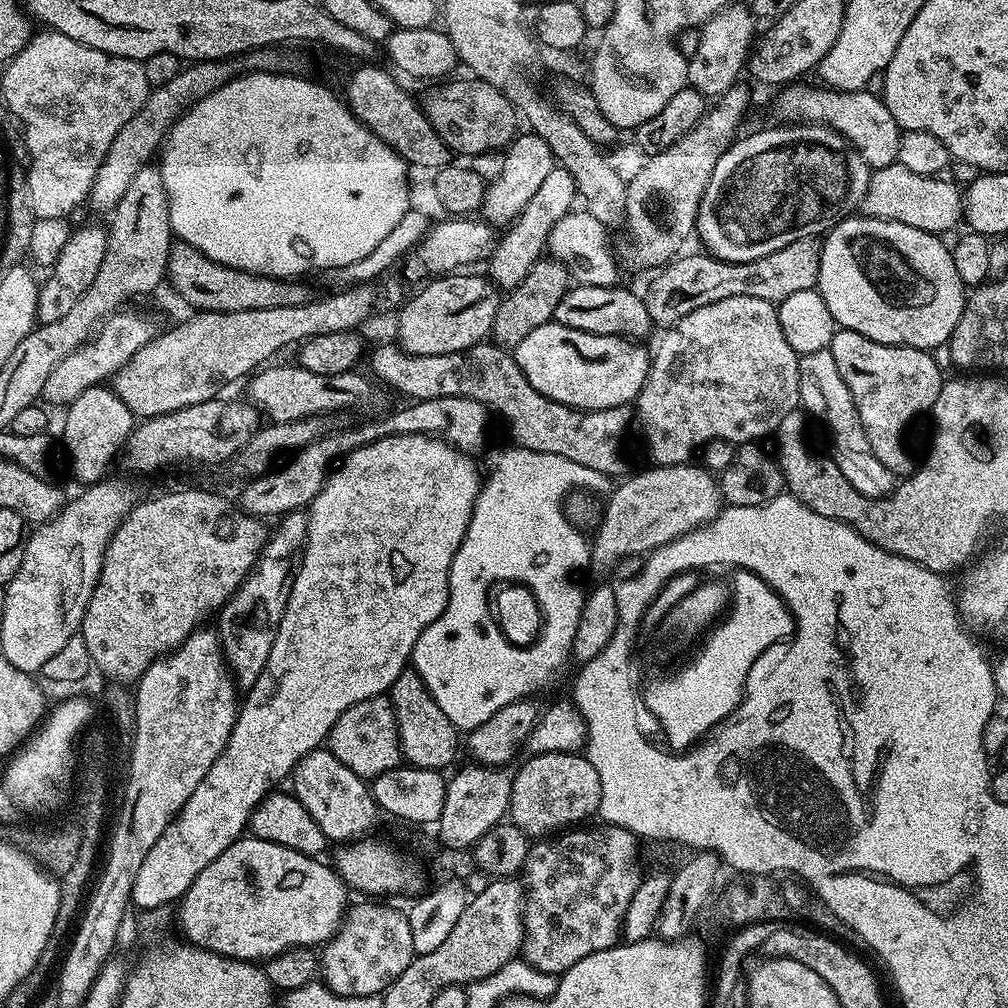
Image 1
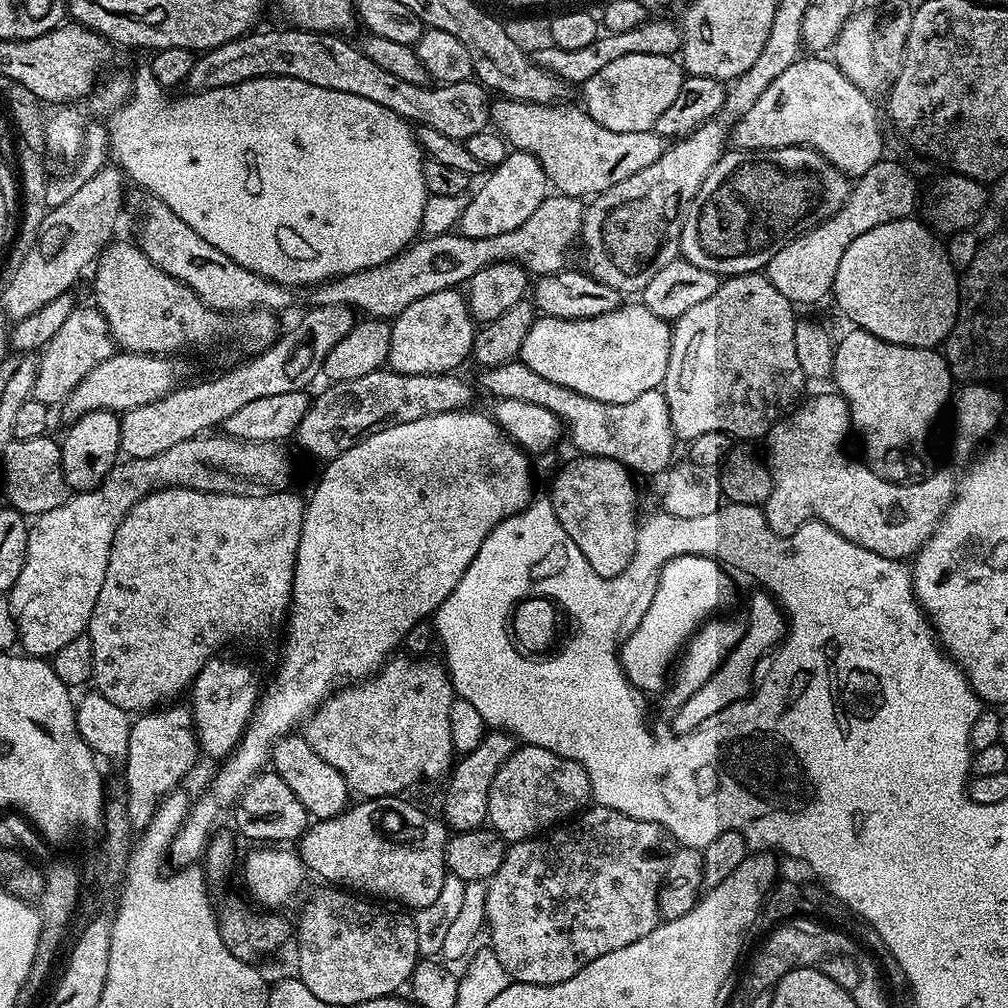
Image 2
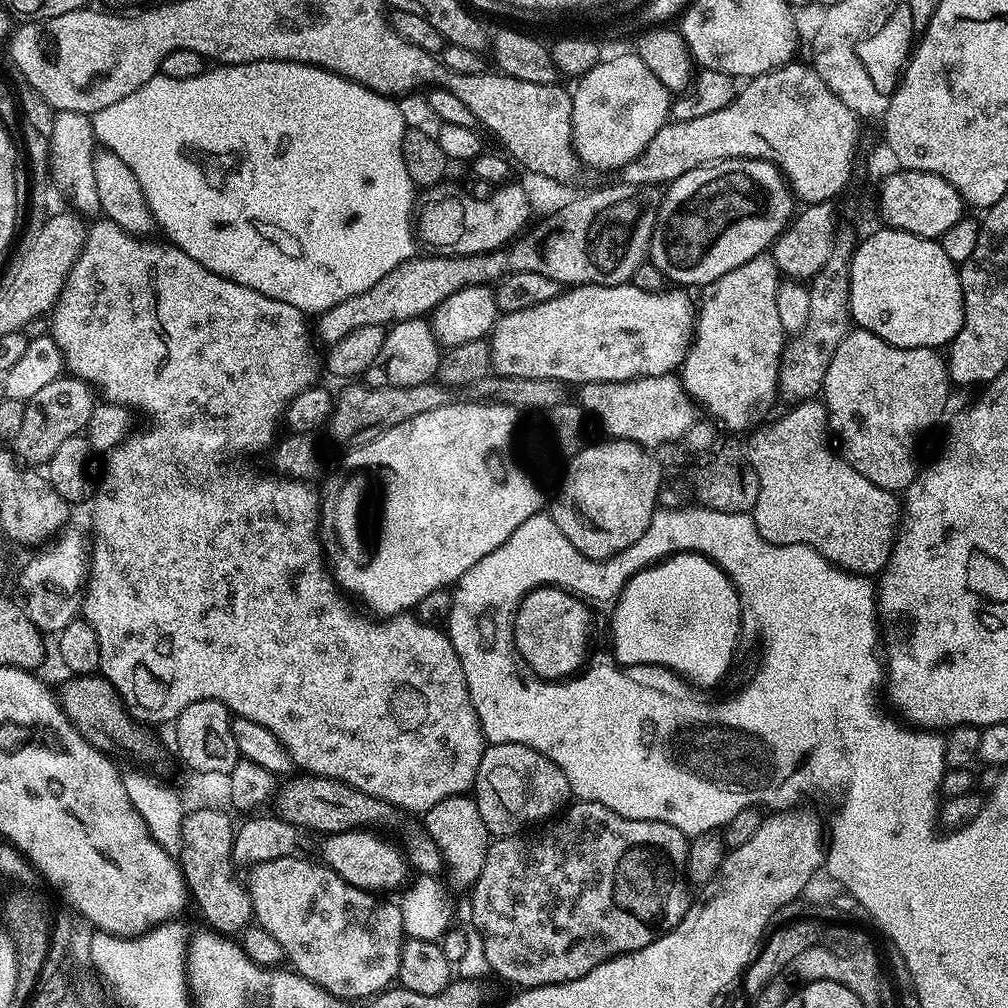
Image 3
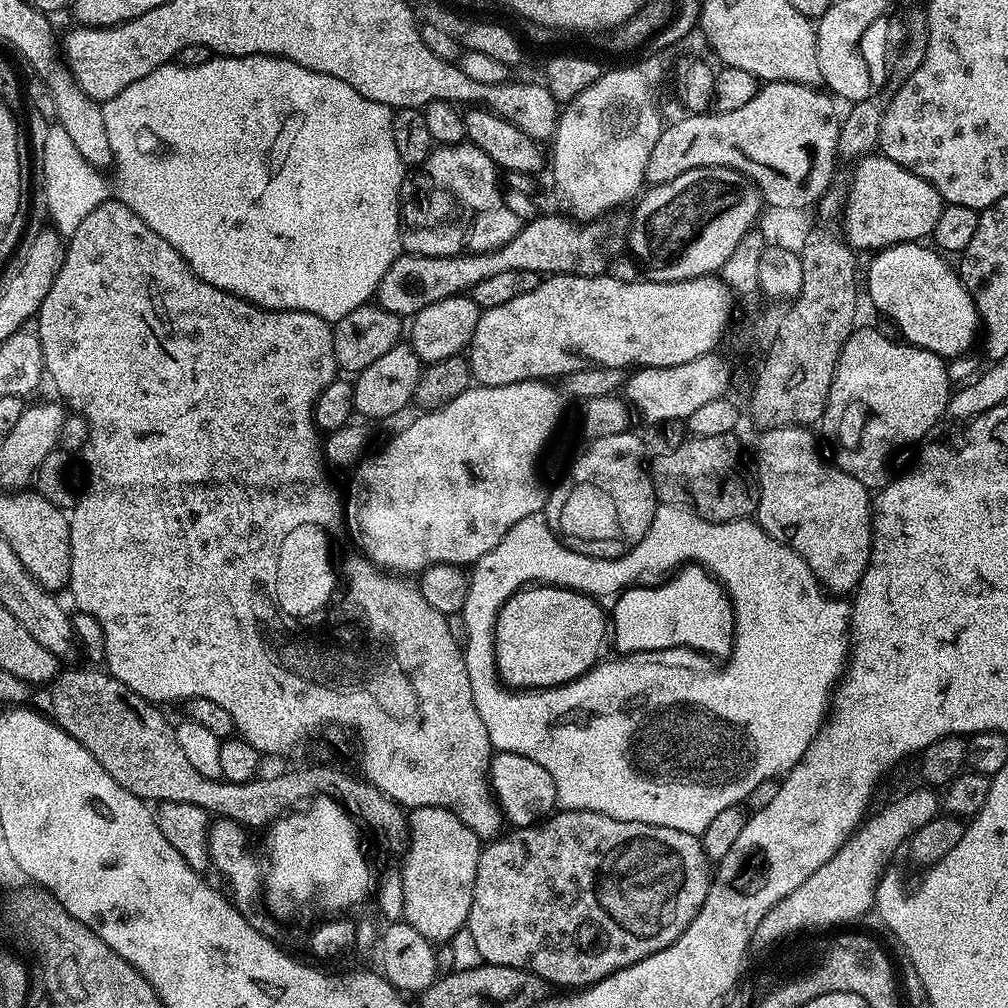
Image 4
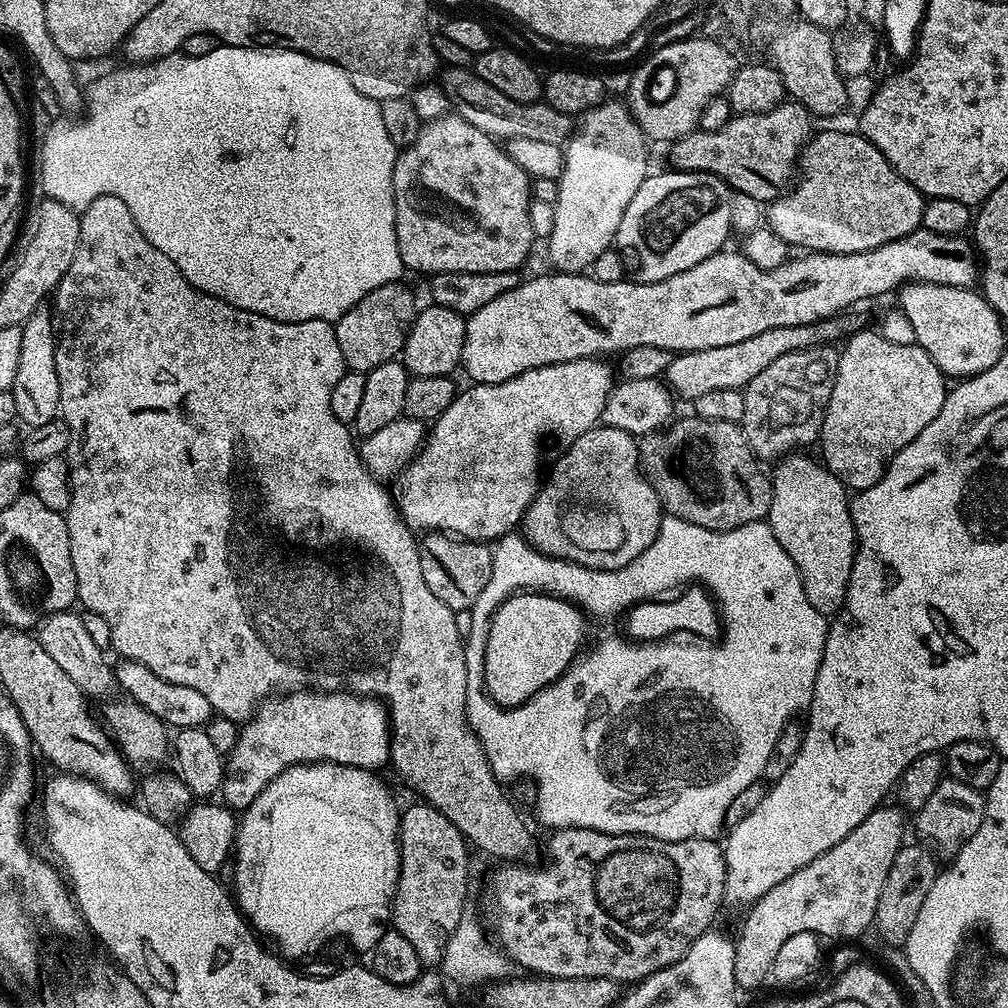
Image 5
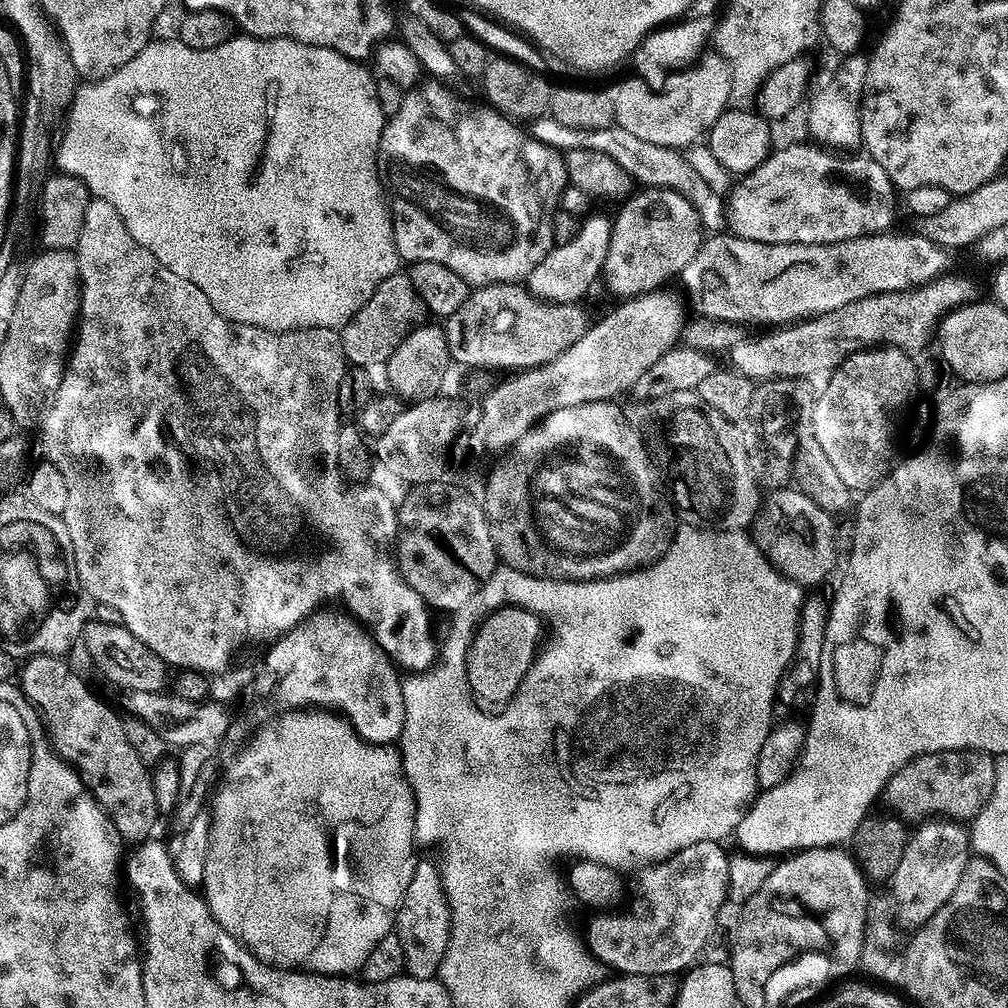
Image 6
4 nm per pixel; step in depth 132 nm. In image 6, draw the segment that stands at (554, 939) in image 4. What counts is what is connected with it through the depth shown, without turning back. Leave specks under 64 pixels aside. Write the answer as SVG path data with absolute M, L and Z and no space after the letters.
M718 840L710 842L694 842L694 846L686 846L682 850L678 850L672 856L667 856L665 860L657 860L649 863L640 872L640 881L636 884L636 896L644 903L644 908L636 908L633 912L616 912L620 910L604 910L596 916L588 924L588 948L592 951L592 956L600 964L605 964L611 971L616 974L625 976L670 976L675 977L677 974L683 973L685 970L693 967L701 959L701 952L704 948L705 941L702 939L707 937L712 927L716 924L716 915L720 912L720 907L726 904L728 900L728 862L729 853L724 853L725 845Z

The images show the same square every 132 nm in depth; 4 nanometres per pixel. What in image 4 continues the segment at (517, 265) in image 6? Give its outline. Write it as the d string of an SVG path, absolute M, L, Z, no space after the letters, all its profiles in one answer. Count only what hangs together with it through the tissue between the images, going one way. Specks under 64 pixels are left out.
M445 144L443 146L433 147L431 154L426 158L426 162L419 165L415 169L416 172L407 177L404 181L404 189L400 191L400 199L402 201L402 231L400 234L400 243L405 253L414 256L459 256L461 252L489 252L498 246L502 246L506 242L510 242L510 238L514 238L514 234L518 234L518 230L522 226L521 220L514 218L514 214L510 214L510 210L506 210L506 202L502 191L502 180L498 175L496 164L486 158L486 154L482 154L482 150L478 150L476 144Z

